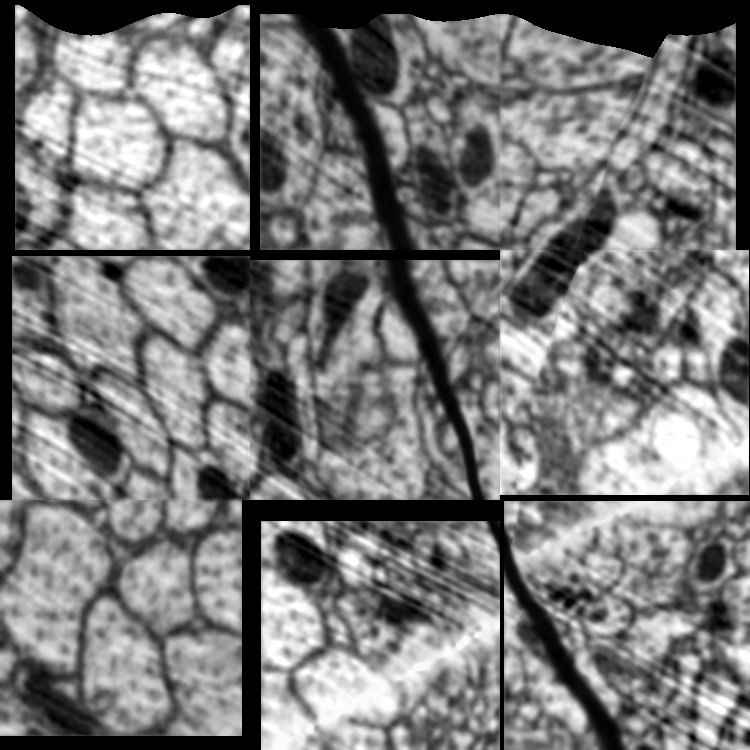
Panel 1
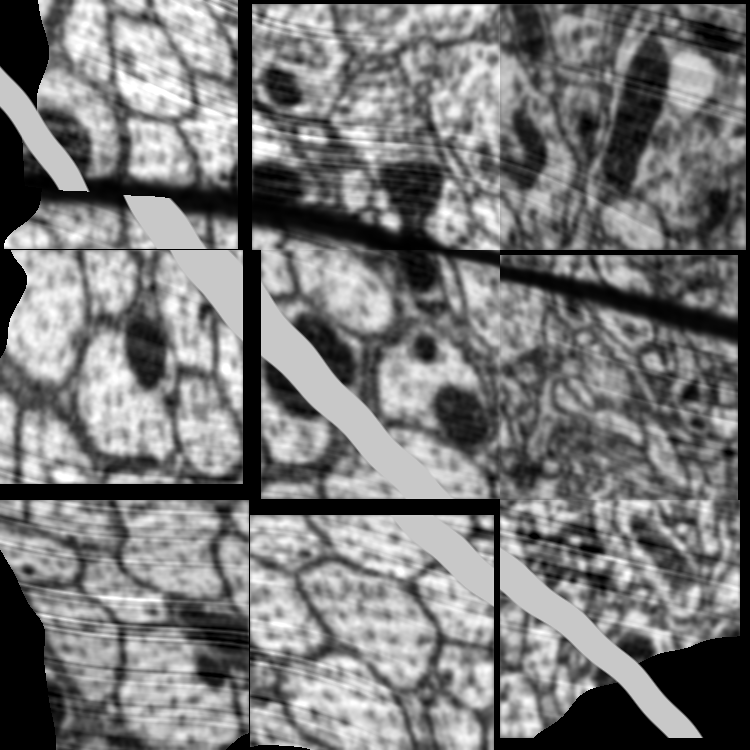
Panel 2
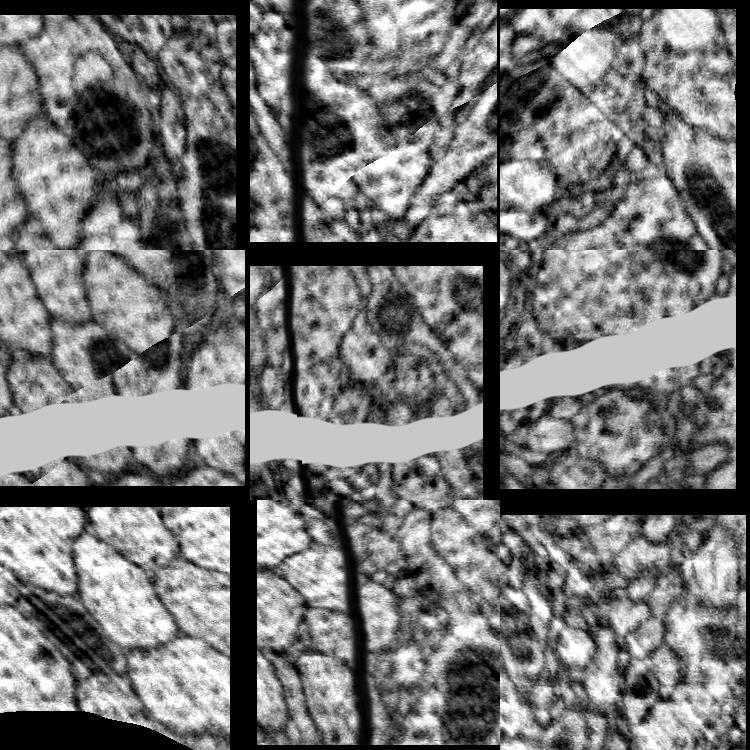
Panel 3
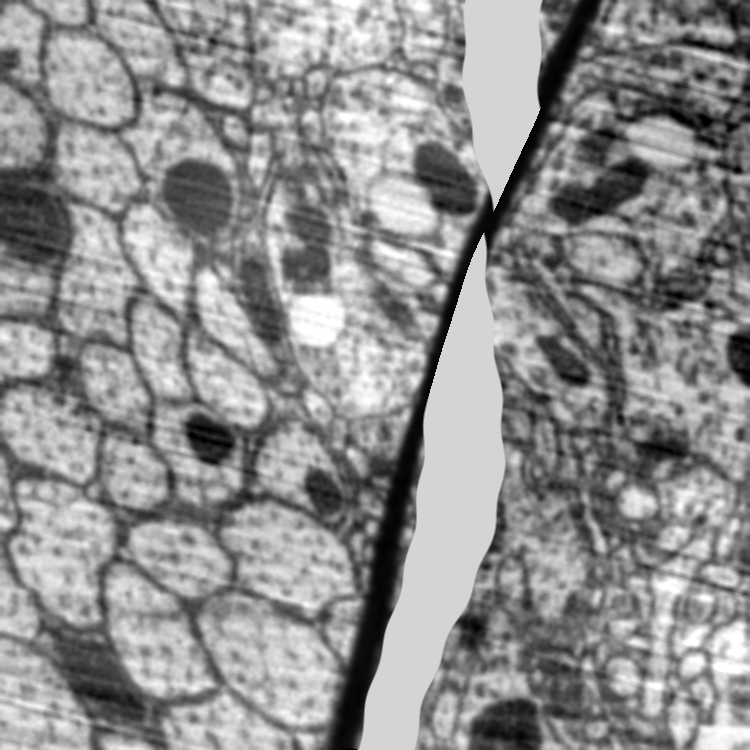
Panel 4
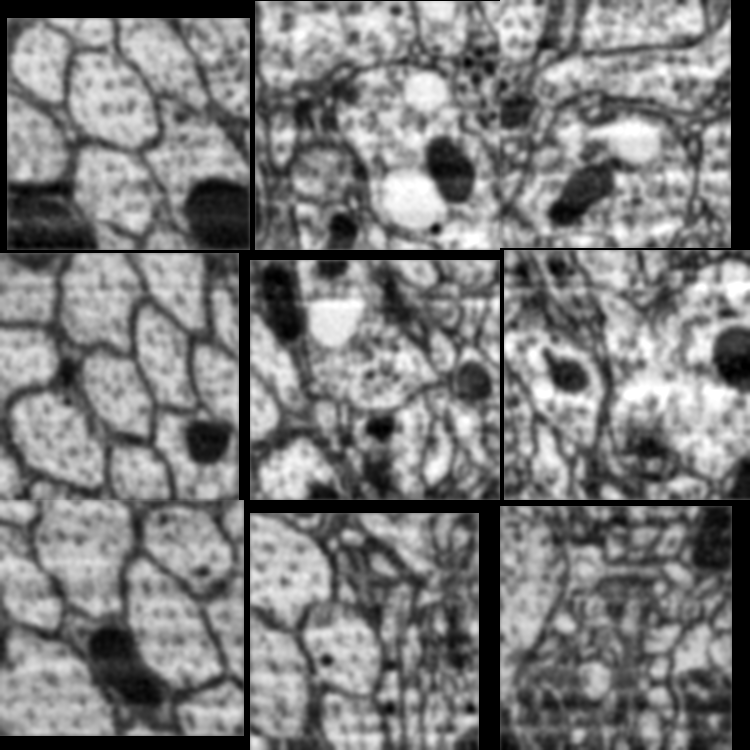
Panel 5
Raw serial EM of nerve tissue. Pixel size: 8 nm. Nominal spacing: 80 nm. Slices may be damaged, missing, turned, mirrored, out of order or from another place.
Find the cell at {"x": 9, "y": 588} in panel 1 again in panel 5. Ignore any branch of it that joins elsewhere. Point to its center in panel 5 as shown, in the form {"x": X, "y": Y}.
{"x": 87, "y": 534}

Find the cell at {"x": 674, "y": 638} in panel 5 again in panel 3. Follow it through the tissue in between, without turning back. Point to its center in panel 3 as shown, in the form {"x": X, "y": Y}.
{"x": 622, "y": 618}

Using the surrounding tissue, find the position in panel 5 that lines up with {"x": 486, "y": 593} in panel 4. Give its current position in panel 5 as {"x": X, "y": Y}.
{"x": 459, "y": 613}

